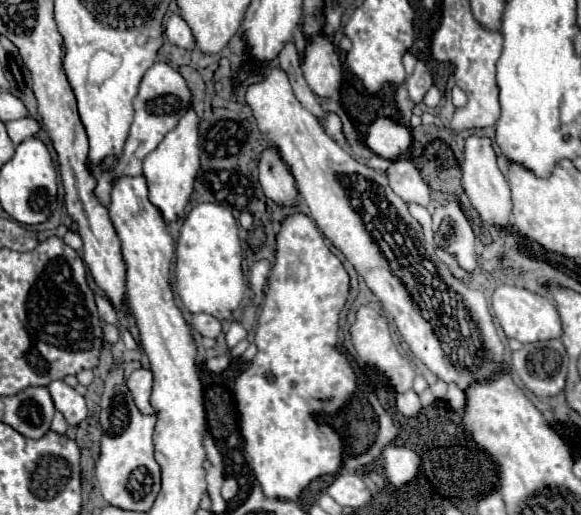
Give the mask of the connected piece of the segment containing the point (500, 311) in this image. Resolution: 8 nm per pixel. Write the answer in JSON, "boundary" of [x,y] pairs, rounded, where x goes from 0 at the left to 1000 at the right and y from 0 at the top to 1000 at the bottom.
{"boundary":[[[862,553],[849,565],[849,604],[866,635],[873,654],[883,654],[897,666],[921,666],[938,658],[955,658],[966,650],[966,619],[959,608],[959,596],[924,569],[914,569],[907,561],[886,557],[886,553]]]}

